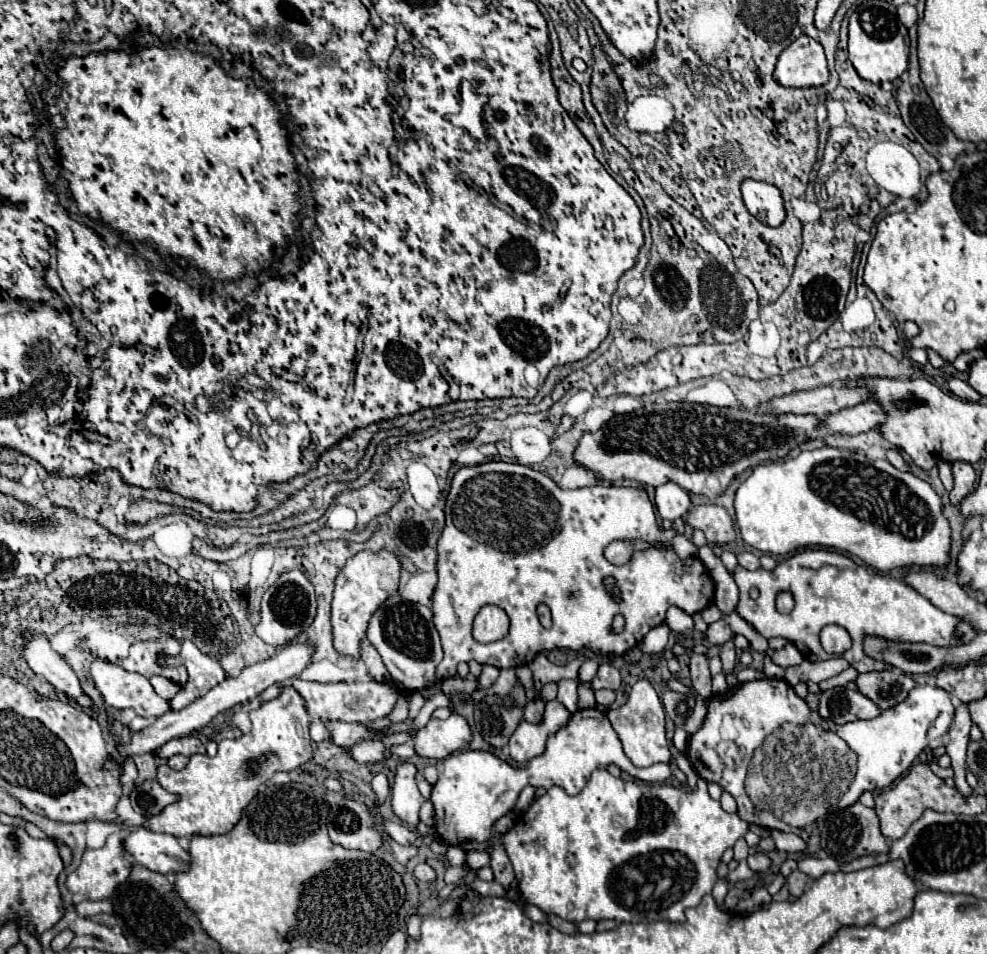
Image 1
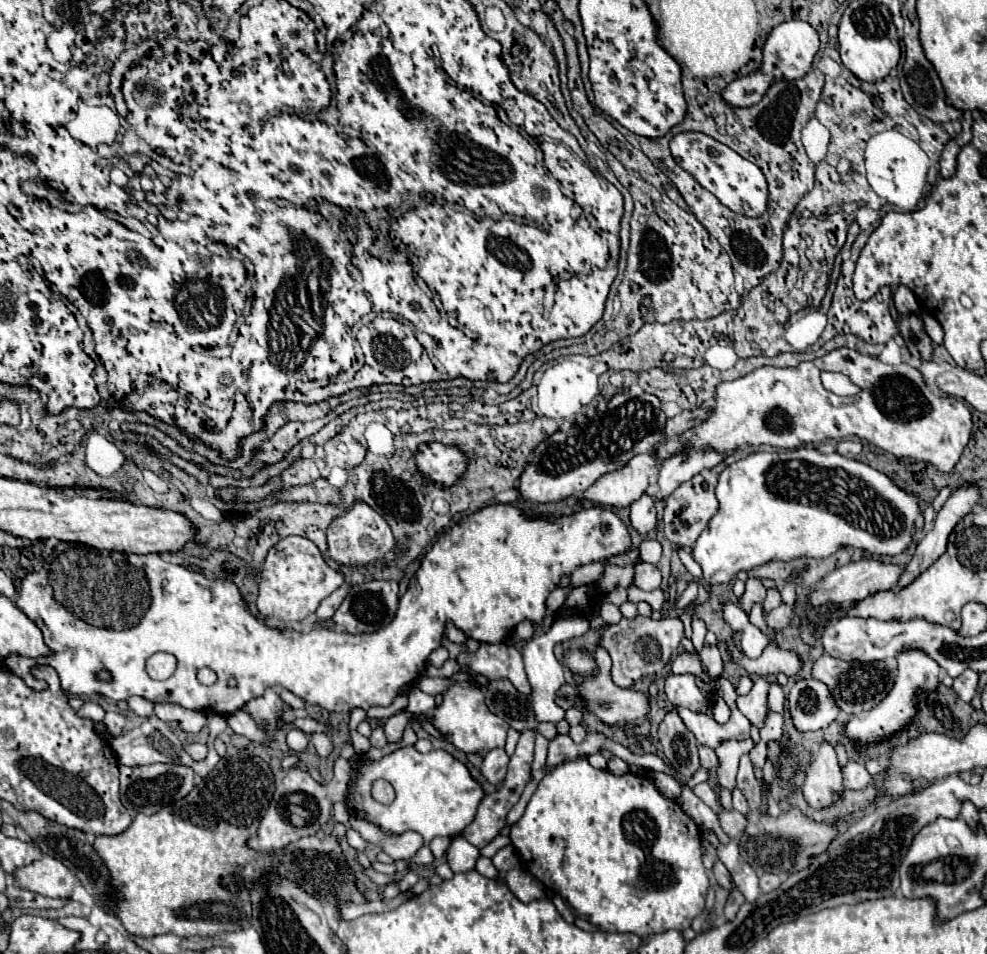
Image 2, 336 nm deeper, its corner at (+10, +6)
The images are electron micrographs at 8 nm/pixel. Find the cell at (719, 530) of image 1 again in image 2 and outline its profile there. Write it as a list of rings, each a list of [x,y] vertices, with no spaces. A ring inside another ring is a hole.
[[[695,475],[693,479],[681,483],[665,501],[665,511],[663,511],[663,531],[665,537],[681,547],[693,547],[701,531],[707,527],[711,517],[717,513],[719,503],[713,493],[713,487],[707,485],[703,475]]]

